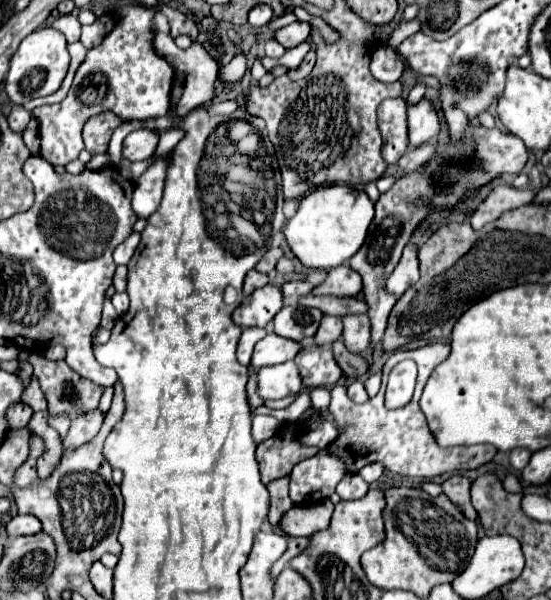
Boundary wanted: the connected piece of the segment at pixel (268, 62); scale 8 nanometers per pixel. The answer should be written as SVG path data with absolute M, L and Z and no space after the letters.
M303 42L299 46L295 47L295 49L287 49L283 57L277 57L277 59L263 57L263 67L265 67L267 71L273 69L273 67L285 67L287 71L297 69L310 49L310 44L308 42Z

